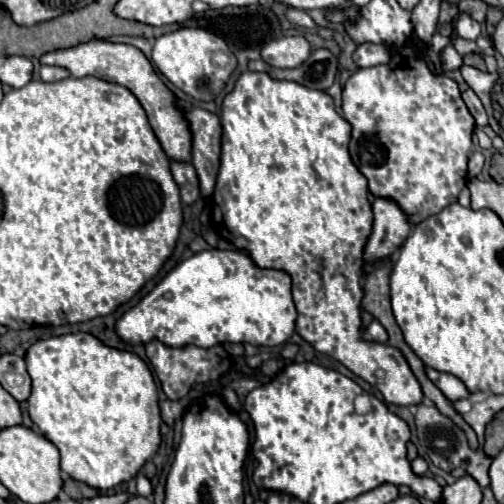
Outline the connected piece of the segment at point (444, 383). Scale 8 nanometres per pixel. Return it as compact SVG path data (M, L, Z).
M427 367L427 375L429 379L443 391L443 395L449 401L457 401L457 399L467 399L471 397L469 389L465 389L465 383L459 377L453 377L451 373L437 373L435 369Z

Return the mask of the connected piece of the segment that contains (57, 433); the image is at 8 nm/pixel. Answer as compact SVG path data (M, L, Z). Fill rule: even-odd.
M67 333L35 341L27 353L33 381L27 399L35 427L61 453L61 469L77 481L109 491L129 481L155 455L161 443L157 385L147 363L131 353L107 347L91 333Z

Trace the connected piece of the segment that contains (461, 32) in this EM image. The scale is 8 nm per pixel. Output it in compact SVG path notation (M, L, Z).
M459 13L455 21L455 35L475 41L481 35L481 25L469 13Z

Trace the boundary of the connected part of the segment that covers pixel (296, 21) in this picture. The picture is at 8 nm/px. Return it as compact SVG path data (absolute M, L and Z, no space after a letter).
M287 9L285 17L287 17L293 25L297 25L297 27L317 27L317 25L313 23L313 19L311 19L305 11L301 11L301 9Z

